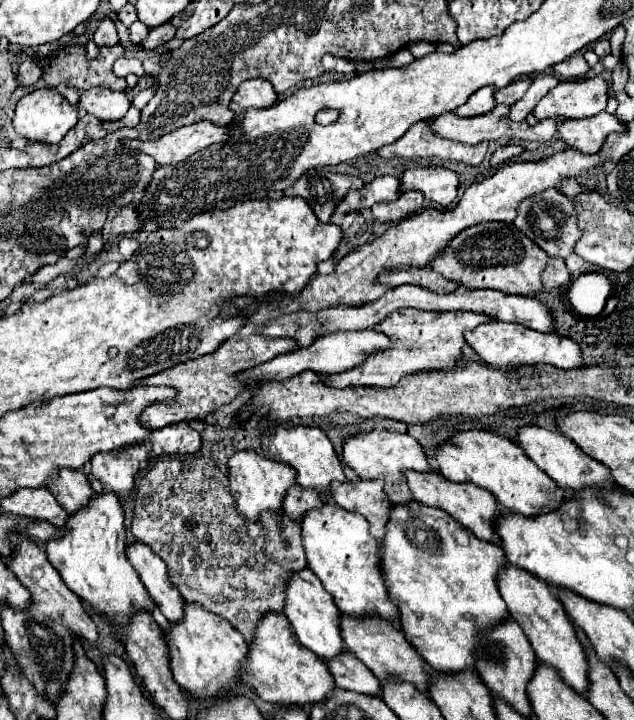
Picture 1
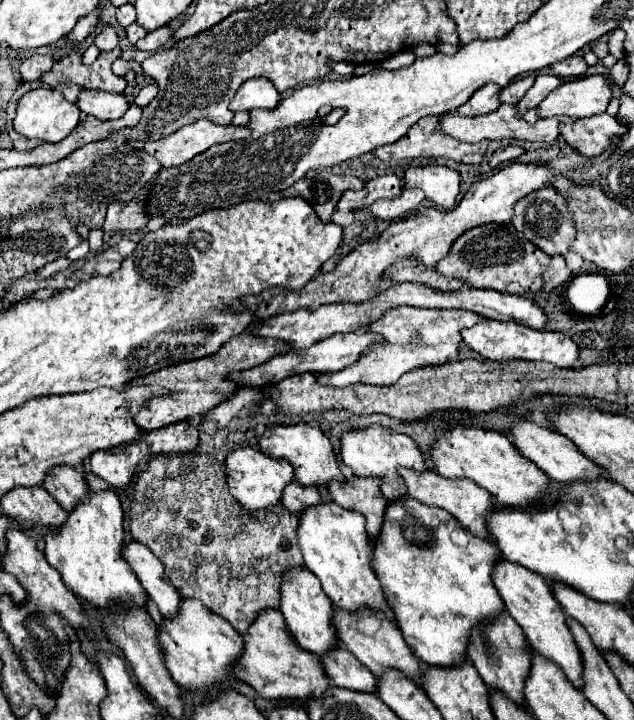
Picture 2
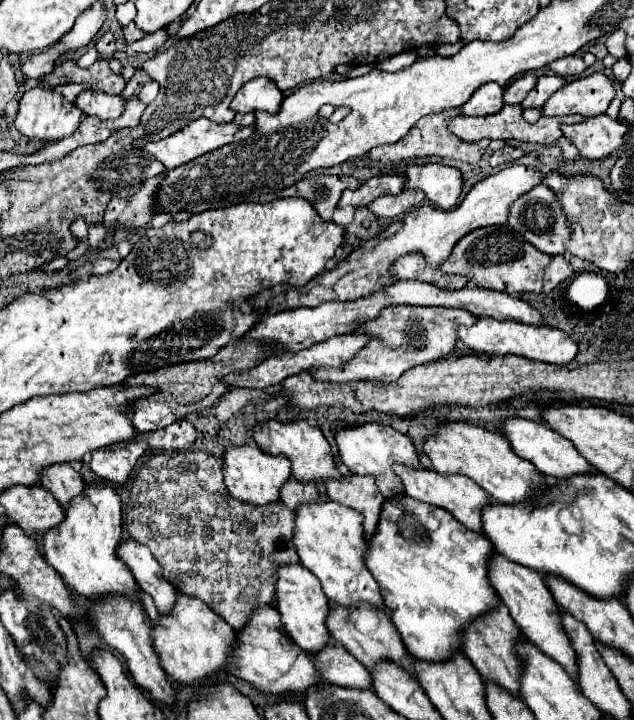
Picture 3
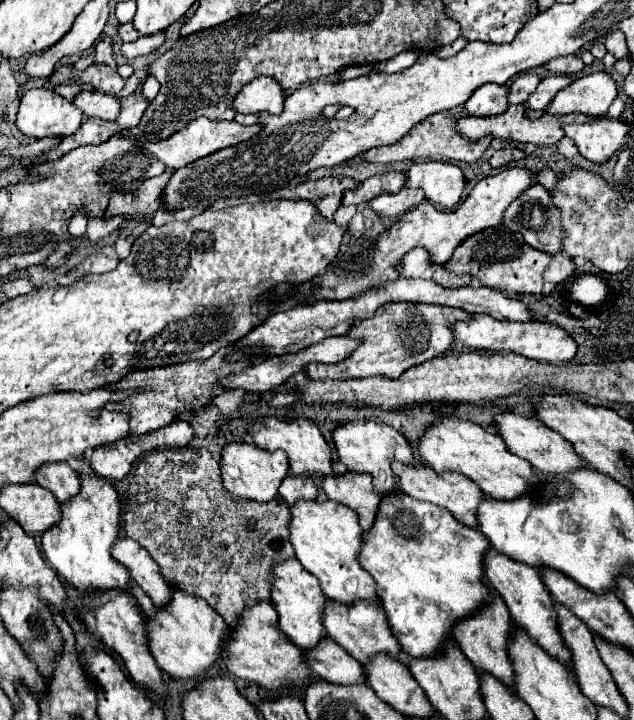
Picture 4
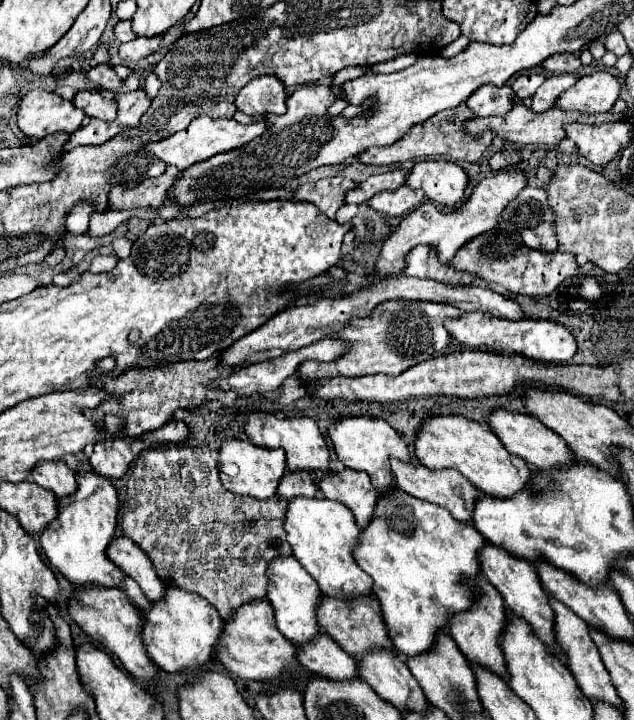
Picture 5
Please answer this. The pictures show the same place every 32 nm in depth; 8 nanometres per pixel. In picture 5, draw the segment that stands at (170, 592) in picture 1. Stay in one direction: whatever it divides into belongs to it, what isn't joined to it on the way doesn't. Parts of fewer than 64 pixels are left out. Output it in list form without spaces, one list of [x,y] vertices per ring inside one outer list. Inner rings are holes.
[[[126,536],[114,538],[108,546],[108,556],[140,584],[142,592],[152,602],[158,602],[166,596],[166,584],[160,580],[160,576],[156,576],[156,566],[152,564],[152,560],[148,560],[148,554],[144,554],[136,542]]]

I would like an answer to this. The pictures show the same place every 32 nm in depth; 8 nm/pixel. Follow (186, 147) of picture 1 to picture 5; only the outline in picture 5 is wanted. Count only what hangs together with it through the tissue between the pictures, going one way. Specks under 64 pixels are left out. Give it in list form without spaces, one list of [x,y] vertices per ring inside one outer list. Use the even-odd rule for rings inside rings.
[[[198,116],[196,120],[190,122],[188,128],[172,134],[172,136],[160,140],[160,142],[150,144],[150,152],[154,156],[158,156],[162,162],[184,170],[184,168],[188,168],[188,166],[192,166],[196,162],[202,162],[202,160],[214,156],[216,152],[226,152],[230,148],[238,148],[238,146],[254,140],[256,136],[260,136],[264,130],[266,130],[264,122],[242,126],[236,120],[212,120],[208,116]]]

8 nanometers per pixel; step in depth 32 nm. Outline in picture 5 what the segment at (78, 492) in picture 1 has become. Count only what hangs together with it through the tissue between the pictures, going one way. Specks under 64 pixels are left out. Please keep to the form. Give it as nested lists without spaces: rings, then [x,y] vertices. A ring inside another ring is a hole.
[[[56,460],[56,462],[40,462],[36,470],[32,470],[32,480],[40,484],[42,488],[48,488],[56,494],[58,500],[70,496],[76,492],[78,482],[76,482],[76,472],[66,466],[66,462]]]

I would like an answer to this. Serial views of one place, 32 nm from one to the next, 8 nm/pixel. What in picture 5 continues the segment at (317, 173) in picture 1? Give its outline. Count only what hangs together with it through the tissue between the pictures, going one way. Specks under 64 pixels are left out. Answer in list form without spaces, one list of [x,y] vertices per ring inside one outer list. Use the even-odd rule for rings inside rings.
[[[334,176],[334,178],[322,178],[318,182],[302,184],[294,190],[294,200],[304,200],[312,202],[322,214],[328,218],[334,218],[336,210],[344,204],[344,194],[346,190],[354,188],[356,184],[352,180]]]

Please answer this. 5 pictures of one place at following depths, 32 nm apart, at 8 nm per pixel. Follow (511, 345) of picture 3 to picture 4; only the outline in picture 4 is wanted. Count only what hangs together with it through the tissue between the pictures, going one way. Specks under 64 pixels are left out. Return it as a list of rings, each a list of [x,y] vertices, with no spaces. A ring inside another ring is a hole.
[[[478,314],[472,316],[470,324],[458,322],[452,328],[456,332],[456,340],[478,352],[514,352],[524,358],[532,358],[548,364],[568,364],[578,350],[576,342],[568,336],[566,330],[544,322],[510,322],[510,320],[496,320],[492,316]]]

